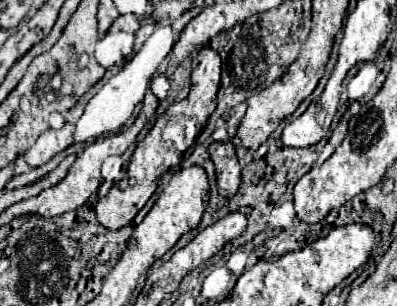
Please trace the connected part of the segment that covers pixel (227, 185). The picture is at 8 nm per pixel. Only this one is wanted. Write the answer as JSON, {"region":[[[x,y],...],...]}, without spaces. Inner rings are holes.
{"region":[[[212,142],[208,154],[216,166],[220,196],[232,198],[240,186],[240,164],[232,142]]]}

